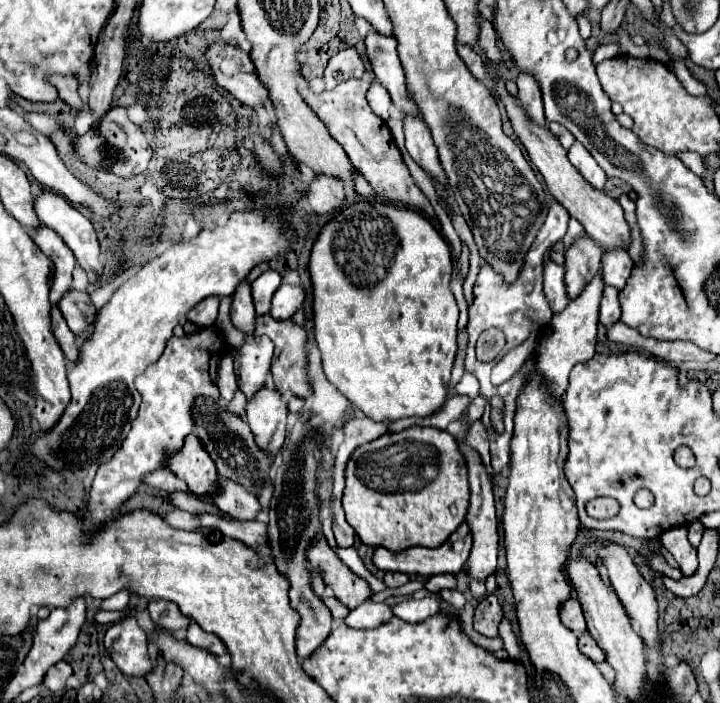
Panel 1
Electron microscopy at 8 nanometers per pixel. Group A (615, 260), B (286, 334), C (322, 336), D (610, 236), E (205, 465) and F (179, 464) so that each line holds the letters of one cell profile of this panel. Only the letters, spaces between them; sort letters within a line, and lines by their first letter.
A
B
C
D
E F

